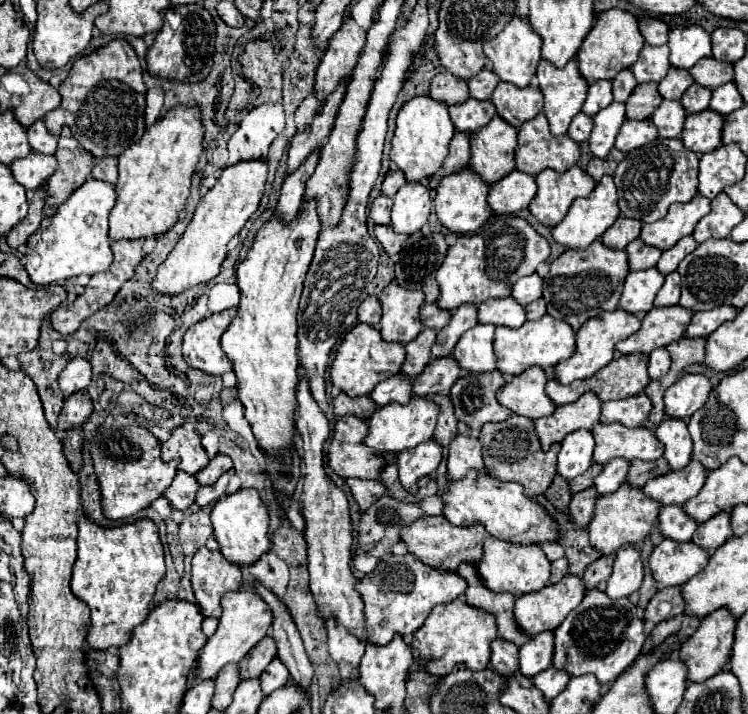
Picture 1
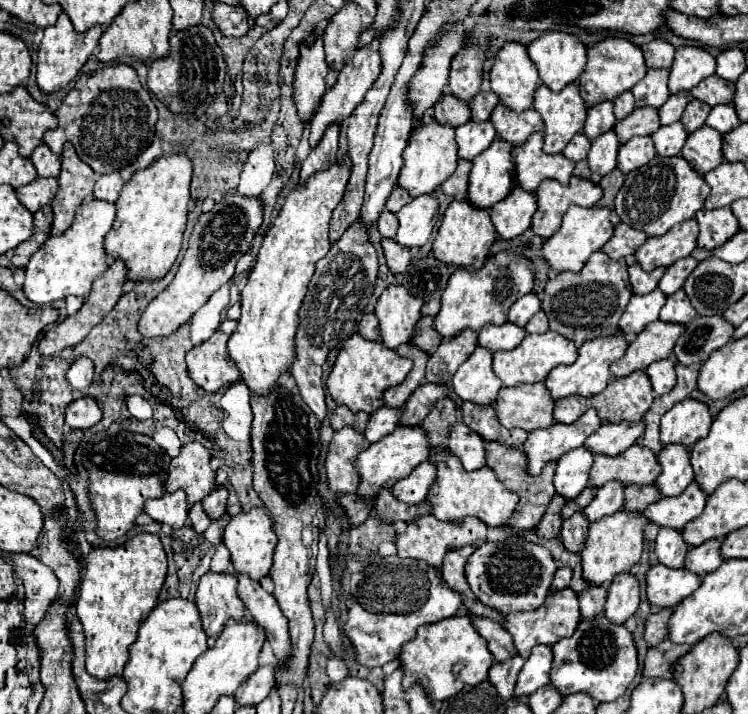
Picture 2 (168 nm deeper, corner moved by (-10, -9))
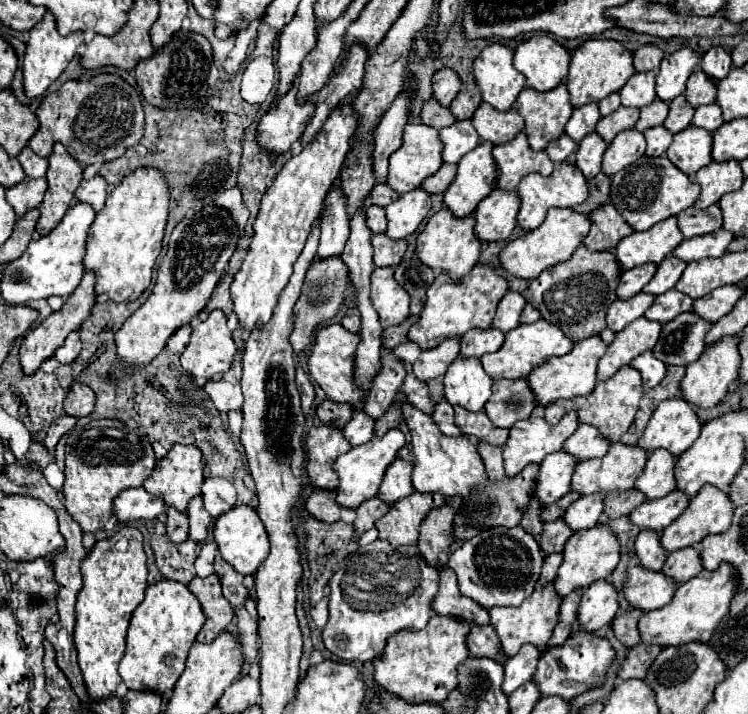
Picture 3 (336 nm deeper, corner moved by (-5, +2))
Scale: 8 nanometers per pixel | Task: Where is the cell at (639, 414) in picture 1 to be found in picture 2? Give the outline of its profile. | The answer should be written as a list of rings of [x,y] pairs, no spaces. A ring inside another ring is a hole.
[[[602,423],[600,429],[596,433],[592,433],[584,447],[588,447],[588,451],[592,451],[594,455],[608,455],[608,457],[616,457],[620,453],[624,453],[630,445],[634,445],[638,441],[638,437],[644,433],[644,423]]]

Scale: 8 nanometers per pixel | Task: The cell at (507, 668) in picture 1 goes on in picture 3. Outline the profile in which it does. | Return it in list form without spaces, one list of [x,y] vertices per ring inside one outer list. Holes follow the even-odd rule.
[[[447,566],[441,570],[439,596],[435,596],[433,608],[437,614],[469,620],[477,626],[489,626],[489,612],[483,606],[479,606],[475,600],[459,592],[455,572],[451,572]]]

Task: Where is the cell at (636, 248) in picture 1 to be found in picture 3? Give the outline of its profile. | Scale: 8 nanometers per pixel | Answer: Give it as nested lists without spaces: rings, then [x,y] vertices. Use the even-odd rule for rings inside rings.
[[[647,262],[643,266],[635,266],[631,270],[623,270],[619,286],[617,286],[617,296],[627,300],[627,298],[635,296],[637,292],[641,292],[643,286],[653,278],[655,270],[657,270],[657,264],[653,264],[653,262]]]

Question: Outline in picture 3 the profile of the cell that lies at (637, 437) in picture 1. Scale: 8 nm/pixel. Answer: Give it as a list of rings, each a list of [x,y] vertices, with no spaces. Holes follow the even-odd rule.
[[[613,442],[605,456],[581,460],[577,464],[573,472],[573,480],[571,480],[571,490],[579,494],[593,494],[593,492],[609,494],[613,490],[629,490],[639,478],[639,474],[643,472],[645,464],[647,464],[647,450],[639,446],[627,446],[623,442]]]

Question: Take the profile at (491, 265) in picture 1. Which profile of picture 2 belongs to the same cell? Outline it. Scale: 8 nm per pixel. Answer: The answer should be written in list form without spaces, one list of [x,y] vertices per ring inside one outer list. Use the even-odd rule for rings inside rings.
[[[522,249],[502,251],[488,257],[486,265],[480,271],[454,271],[448,279],[448,285],[442,293],[440,313],[434,317],[434,327],[442,339],[450,339],[466,329],[478,331],[480,327],[492,323],[506,323],[508,309],[516,299],[530,293],[534,287],[534,269],[530,259],[522,255]]]

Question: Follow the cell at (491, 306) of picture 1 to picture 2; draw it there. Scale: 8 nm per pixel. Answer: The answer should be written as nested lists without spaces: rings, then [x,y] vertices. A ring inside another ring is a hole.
[[[504,323],[498,327],[490,325],[478,331],[478,345],[490,351],[510,351],[516,345],[520,345],[524,337],[526,337],[526,329],[516,327],[514,323]]]

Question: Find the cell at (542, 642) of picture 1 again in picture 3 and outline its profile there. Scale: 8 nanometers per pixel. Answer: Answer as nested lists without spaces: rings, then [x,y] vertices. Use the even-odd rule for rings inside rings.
[[[525,644],[515,656],[511,656],[505,662],[505,682],[503,682],[503,692],[511,694],[517,690],[521,684],[533,678],[537,660],[541,656],[541,650],[535,648],[533,644]]]

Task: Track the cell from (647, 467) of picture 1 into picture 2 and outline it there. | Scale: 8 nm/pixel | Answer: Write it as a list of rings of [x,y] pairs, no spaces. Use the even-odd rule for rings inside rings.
[[[630,485],[624,489],[624,511],[644,511],[650,503],[658,501],[662,495],[654,485],[636,487]]]

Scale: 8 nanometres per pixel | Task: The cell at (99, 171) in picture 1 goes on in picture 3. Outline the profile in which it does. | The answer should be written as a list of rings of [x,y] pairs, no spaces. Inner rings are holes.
[[[95,176],[95,178],[89,178],[89,180],[83,180],[75,192],[75,198],[79,202],[87,202],[91,204],[97,212],[105,206],[105,200],[107,200],[107,194],[109,194],[109,182],[103,178],[103,176]]]

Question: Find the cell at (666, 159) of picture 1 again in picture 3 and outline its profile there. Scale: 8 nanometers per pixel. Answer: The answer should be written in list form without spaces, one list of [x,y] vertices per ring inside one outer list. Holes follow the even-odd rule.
[[[665,154],[663,156],[643,156],[635,164],[623,168],[611,178],[611,204],[617,212],[631,224],[633,230],[649,230],[653,224],[677,216],[685,208],[693,206],[699,198],[699,184],[691,182],[685,172],[681,172]]]

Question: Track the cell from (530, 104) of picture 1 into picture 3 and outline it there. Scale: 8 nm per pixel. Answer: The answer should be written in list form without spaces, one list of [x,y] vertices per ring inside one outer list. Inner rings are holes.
[[[483,102],[473,114],[473,124],[481,140],[489,140],[493,144],[505,144],[517,132],[523,130],[523,116],[519,116],[515,108],[499,112],[491,104]]]

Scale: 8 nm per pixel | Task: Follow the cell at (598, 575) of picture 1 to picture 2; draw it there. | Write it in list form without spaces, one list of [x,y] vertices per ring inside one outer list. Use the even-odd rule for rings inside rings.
[[[590,587],[578,595],[580,601],[580,619],[594,619],[602,613],[604,609],[604,599],[606,599],[606,589],[604,587]]]

